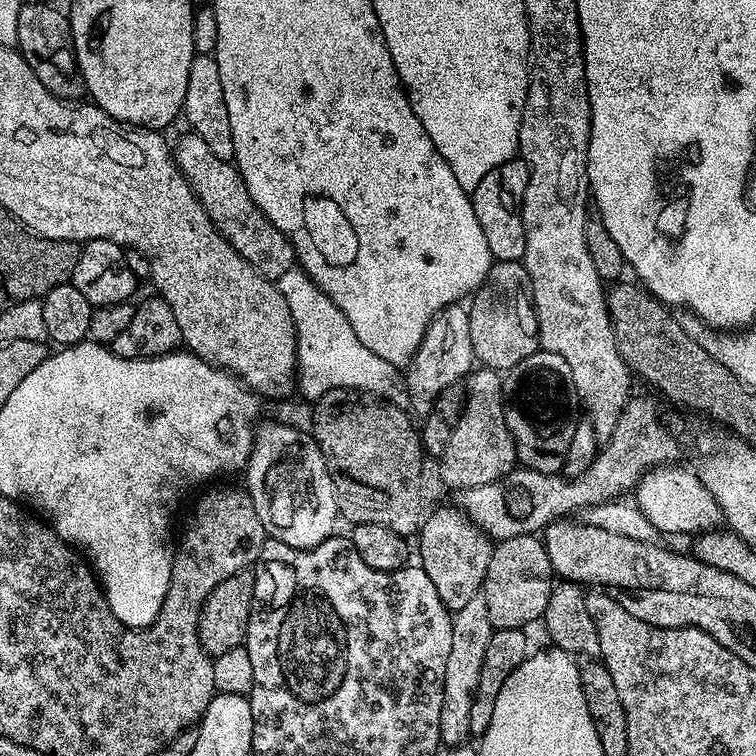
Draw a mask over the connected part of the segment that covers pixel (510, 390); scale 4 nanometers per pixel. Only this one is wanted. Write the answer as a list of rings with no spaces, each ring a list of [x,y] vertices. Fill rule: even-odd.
[[[543,350],[530,354],[518,366],[507,369],[503,389],[504,421],[516,447],[517,461],[530,470],[559,473],[578,423],[578,397],[566,358]]]

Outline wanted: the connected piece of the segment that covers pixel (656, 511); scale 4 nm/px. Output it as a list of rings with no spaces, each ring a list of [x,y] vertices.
[[[669,462],[654,468],[649,468],[648,473],[640,479],[634,489],[634,503],[646,514],[646,518],[656,528],[657,533],[664,532],[692,532],[699,534],[721,527],[722,517],[720,507],[702,486],[699,475],[688,468],[676,468],[675,463]]]

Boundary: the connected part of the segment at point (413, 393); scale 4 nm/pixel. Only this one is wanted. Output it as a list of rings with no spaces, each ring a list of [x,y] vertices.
[[[454,303],[448,308],[443,308],[430,322],[414,358],[408,363],[403,373],[409,394],[408,408],[417,417],[425,418],[430,414],[442,390],[446,390],[451,384],[461,383],[473,371],[476,363],[474,346],[470,346],[470,322],[467,307]]]

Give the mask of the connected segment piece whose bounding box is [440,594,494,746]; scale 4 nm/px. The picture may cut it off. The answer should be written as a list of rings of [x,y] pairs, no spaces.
[[[484,595],[470,598],[462,610],[452,618],[452,641],[450,659],[446,662],[446,678],[442,694],[442,714],[440,715],[440,742],[444,746],[465,743],[472,736],[470,730],[470,706],[474,706],[474,694],[478,690],[478,674],[482,670],[482,658],[486,645],[490,643],[494,629],[486,614]]]

